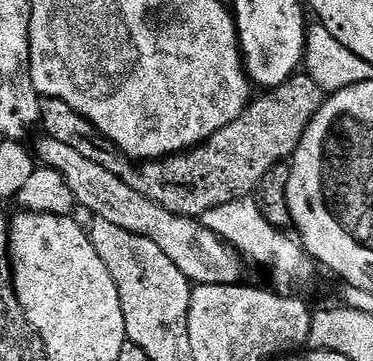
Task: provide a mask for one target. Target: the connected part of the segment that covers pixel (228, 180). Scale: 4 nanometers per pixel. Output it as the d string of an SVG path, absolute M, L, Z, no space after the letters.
M294 73L286 83L261 93L250 107L242 110L238 119L232 119L204 143L176 155L145 162L124 155L90 119L84 119L75 108L67 105L67 101L42 98L39 123L42 128L45 126L48 136L71 145L88 160L109 169L143 197L175 214L203 217L208 211L240 200L241 191L249 191L252 187L254 190L267 172L277 164L284 164L296 151L322 102L321 87L315 85L309 75Z

